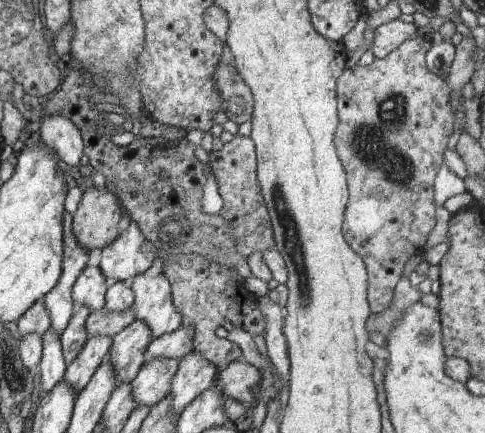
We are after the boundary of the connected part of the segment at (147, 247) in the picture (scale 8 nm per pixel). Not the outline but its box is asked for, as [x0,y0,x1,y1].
[99,217,156,282]

